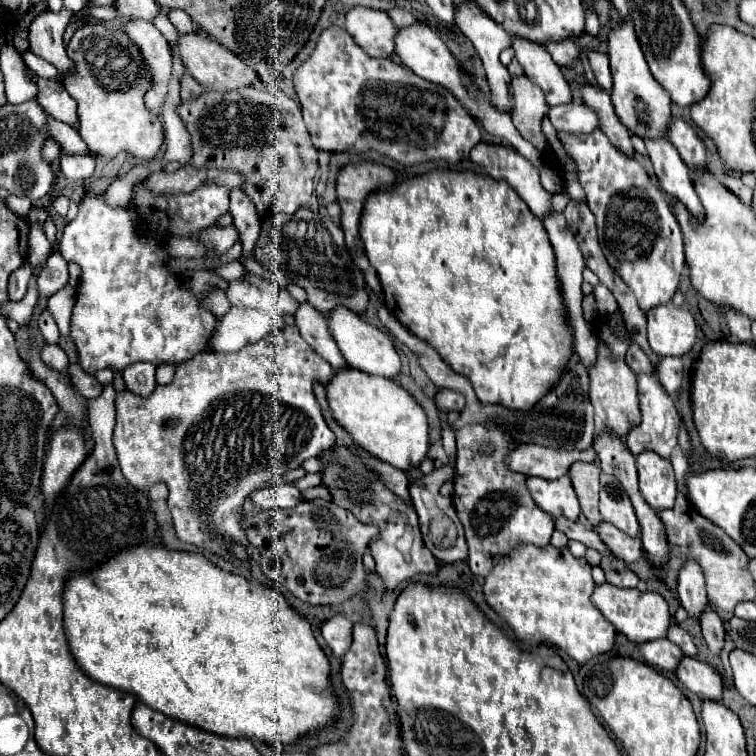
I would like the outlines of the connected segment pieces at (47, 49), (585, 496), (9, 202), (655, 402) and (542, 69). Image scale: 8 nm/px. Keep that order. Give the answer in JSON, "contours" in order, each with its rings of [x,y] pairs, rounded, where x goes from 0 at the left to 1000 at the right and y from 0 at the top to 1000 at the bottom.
{"contours":[[[[82,11],[74,16],[56,16],[45,19],[40,37],[37,37],[37,56],[40,66],[48,74],[56,74],[66,85],[71,85],[79,95],[79,101],[95,90],[93,77],[87,74],[87,63],[82,56],[82,45],[95,24],[95,16]]],[[[759,611],[757,622],[751,622],[751,630],[759,640],[759,648],[765,653],[770,680],[780,688],[783,696],[788,696],[796,683],[791,677],[791,648],[794,648],[794,616],[791,611]]],[[[11,259],[8,262],[8,272],[24,286],[34,286],[37,278],[42,275],[42,267],[37,262],[21,262],[21,259]]],[[[847,495],[844,497],[844,529],[847,529],[847,545],[849,545],[849,556],[841,563],[833,563],[831,577],[828,577],[828,587],[836,595],[836,601],[847,601],[849,595],[862,595],[868,601],[873,601],[876,606],[886,606],[889,595],[897,590],[894,587],[894,574],[899,571],[899,550],[894,545],[894,537],[889,532],[889,526],[881,521],[881,516],[873,511],[873,505],[868,503],[868,497],[854,497]]],[[[677,50],[677,63],[683,69],[683,79],[690,85],[693,98],[712,111],[720,124],[725,140],[749,138],[757,132],[754,114],[749,103],[741,95],[741,87],[730,79],[730,74],[722,69],[722,63],[712,56],[698,56],[693,50]]]]}

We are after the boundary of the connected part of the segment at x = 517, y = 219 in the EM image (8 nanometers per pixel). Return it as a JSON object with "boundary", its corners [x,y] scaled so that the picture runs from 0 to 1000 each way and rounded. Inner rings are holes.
{"boundary":[[[622,225],[590,230],[553,230],[540,238],[524,241],[519,251],[503,251],[503,257],[489,257],[484,262],[476,286],[476,315],[481,320],[489,352],[503,368],[511,407],[519,410],[524,423],[540,437],[545,437],[545,442],[553,442],[556,450],[571,455],[574,463],[585,471],[585,476],[593,479],[606,495],[616,497],[624,505],[627,519],[638,534],[667,534],[680,542],[698,542],[717,526],[720,519],[728,516],[728,511],[738,505],[757,466],[757,444],[749,431],[749,413],[735,378],[738,368],[733,331],[725,320],[725,310],[720,310],[717,291],[701,280],[696,267],[683,257],[683,251],[672,241],[653,238],[643,230],[630,230]]]}

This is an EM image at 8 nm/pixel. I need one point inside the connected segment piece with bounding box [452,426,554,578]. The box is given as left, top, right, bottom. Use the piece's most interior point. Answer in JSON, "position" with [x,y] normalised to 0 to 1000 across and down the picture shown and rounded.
{"position":[656,675]}

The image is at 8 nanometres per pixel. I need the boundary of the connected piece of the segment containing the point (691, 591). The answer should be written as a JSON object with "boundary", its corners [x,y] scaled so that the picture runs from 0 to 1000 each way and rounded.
{"boundary":[[[910,743],[899,754],[897,791],[899,791],[902,802],[910,807],[913,817],[926,823],[937,794],[934,794],[934,780],[931,780],[931,762],[929,762],[929,754],[921,743]]]}

